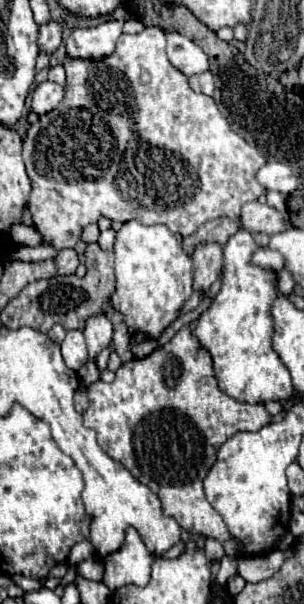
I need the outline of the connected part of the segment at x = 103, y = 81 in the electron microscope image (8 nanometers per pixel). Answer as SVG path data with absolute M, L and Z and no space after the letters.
M145 27L137 35L125 35L123 33L117 41L115 53L109 55L109 57L103 57L99 61L95 61L95 59L71 59L71 57L65 55L63 67L65 67L65 73L67 73L63 101L59 103L57 109L41 115L39 121L29 127L27 137L23 141L23 161L25 161L25 167L27 167L27 175L33 181L33 189L31 189L31 195L29 195L27 209L33 215L35 229L43 235L45 243L51 243L55 249L75 247L77 239L81 237L83 227L89 225L89 223L97 223L101 217L107 217L111 221L121 221L121 223L127 223L131 219L137 219L145 225L161 223L161 225L167 225L169 231L173 231L175 235L187 237L187 235L193 235L199 225L203 225L211 219L217 219L217 217L239 219L241 205L245 205L249 201L257 201L265 193L265 187L257 181L255 175L267 163L267 159L229 127L227 119L217 109L217 105L211 97L195 93L189 87L187 77L169 63L169 59L165 55L165 33L163 33L161 27Z

